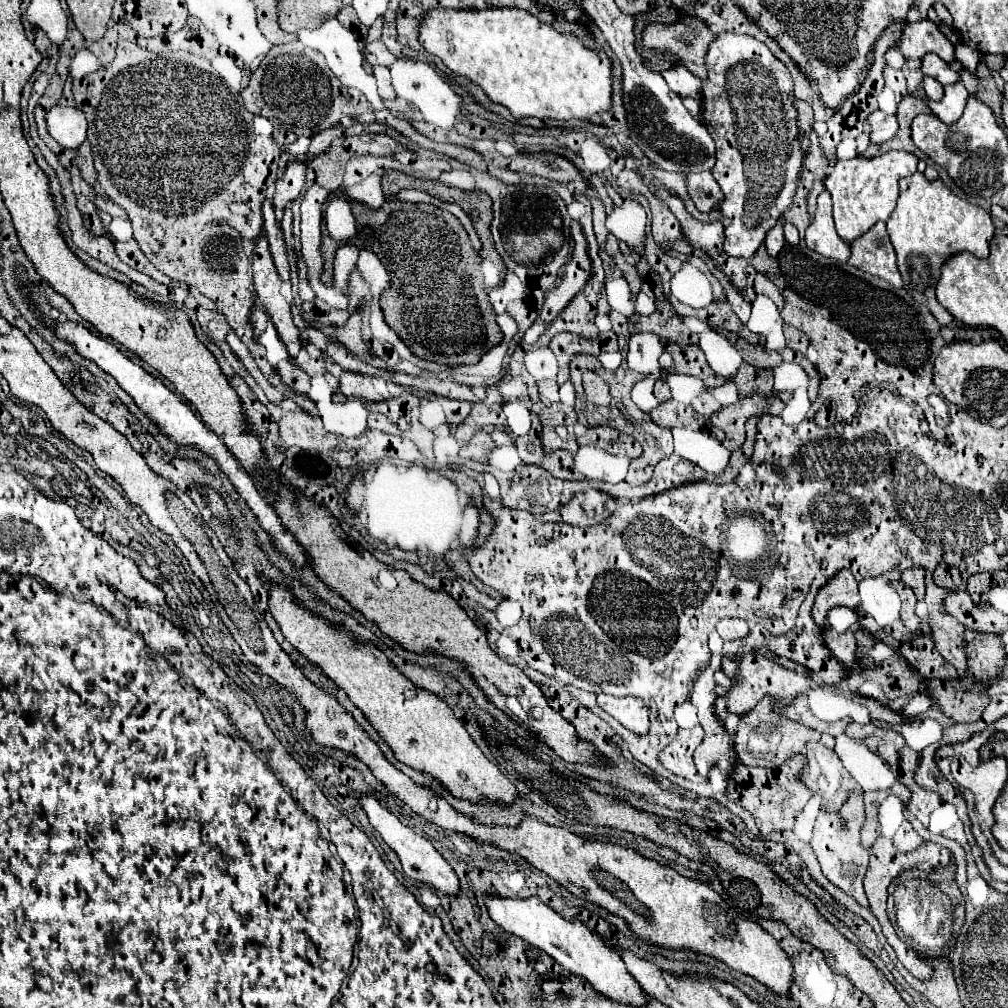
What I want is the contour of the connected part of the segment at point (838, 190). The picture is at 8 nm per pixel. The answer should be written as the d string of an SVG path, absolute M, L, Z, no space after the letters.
M886 152L876 158L852 158L846 162L838 162L834 172L826 178L824 186L832 194L834 202L834 222L836 232L844 242L852 242L854 238L868 232L876 222L888 220L892 210L896 208L898 198L898 180L916 172L918 158L910 152Z

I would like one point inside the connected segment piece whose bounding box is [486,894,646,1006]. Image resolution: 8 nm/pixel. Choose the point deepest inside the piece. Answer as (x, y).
(573, 945)

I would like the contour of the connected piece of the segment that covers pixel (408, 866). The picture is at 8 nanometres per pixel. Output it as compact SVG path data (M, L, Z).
M358 796L360 800L360 806L362 810L368 814L368 820L370 824L380 832L380 836L384 838L384 842L398 854L400 858L400 864L402 864L402 870L414 878L416 882L422 882L422 884L428 884L428 886L434 886L436 890L444 892L444 894L456 894L460 888L458 888L458 878L452 870L452 866L438 854L438 850L432 846L430 840L426 840L424 836L412 832L408 826L404 826L394 814L390 814L386 808L382 808L374 798L370 796Z

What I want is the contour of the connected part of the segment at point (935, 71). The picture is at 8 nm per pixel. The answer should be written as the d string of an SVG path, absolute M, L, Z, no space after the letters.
M930 54L930 56L924 56L924 60L922 60L922 72L926 74L926 76L932 76L934 80L938 80L940 84L956 84L956 82L960 82L960 74L958 72L954 72L952 68L950 68L950 64L946 64L942 58L938 58L938 56L934 56L934 54Z

